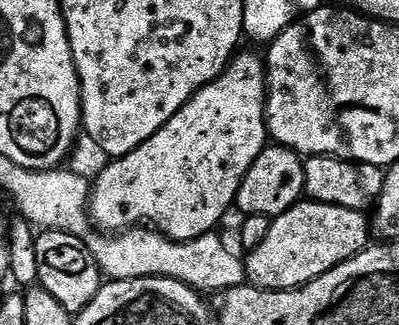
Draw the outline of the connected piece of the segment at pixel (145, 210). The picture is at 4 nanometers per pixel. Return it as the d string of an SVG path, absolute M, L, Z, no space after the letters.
M238 52L228 67L217 76L210 85L205 85L194 97L179 110L147 143L143 143L135 151L131 151L126 157L118 157L108 162L109 166L98 175L97 181L92 182L89 194L89 215L98 230L101 231L124 231L140 226L142 222L148 223L152 228L162 232L172 241L190 241L199 239L203 235L214 232L217 224L225 217L225 212L234 208L237 200L237 192L241 186L241 181L247 175L251 163L261 154L262 149L267 144L267 130L265 127L265 98L267 96L267 86L265 84L265 71L267 65L253 53Z

